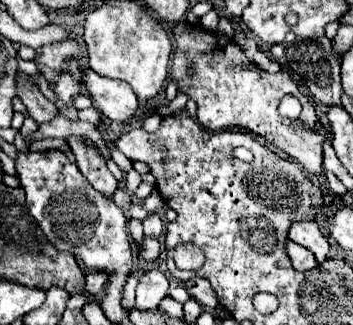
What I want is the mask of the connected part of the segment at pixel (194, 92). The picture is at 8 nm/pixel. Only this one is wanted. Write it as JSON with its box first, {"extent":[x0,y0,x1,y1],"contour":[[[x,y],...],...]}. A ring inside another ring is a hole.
{"extent":[170,20,330,176],"contour":[[[184,20],[176,22],[172,26],[172,34],[176,40],[176,52],[170,80],[178,86],[178,92],[184,92],[198,104],[196,118],[206,130],[250,130],[266,138],[274,148],[286,152],[290,160],[300,164],[310,176],[318,176],[324,172],[322,144],[330,140],[330,136],[326,132],[320,132],[322,122],[316,116],[314,106],[284,70],[276,74],[264,72],[258,64],[250,62],[244,56],[242,48],[232,38],[222,34],[220,42],[218,32],[206,30],[198,24],[190,24]],[[186,58],[196,58],[196,74],[192,76],[186,72]],[[284,94],[292,94],[302,102],[302,114],[298,120],[284,118],[278,112],[278,104]]]}

